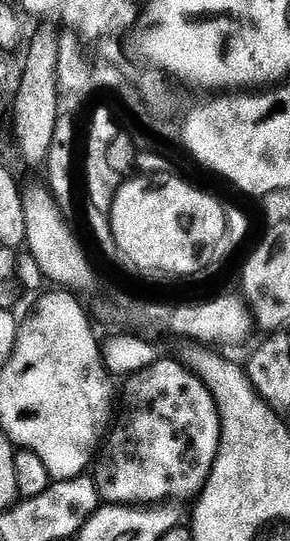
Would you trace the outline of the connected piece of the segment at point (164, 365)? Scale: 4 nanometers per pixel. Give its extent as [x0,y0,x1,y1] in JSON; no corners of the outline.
[92,358,222,506]

